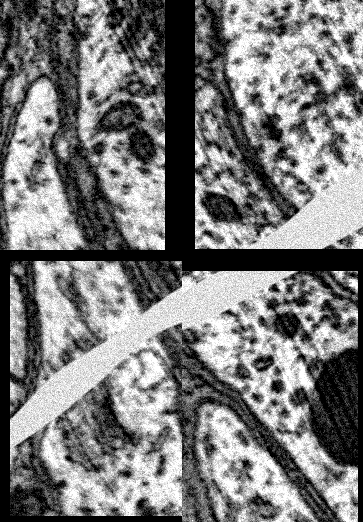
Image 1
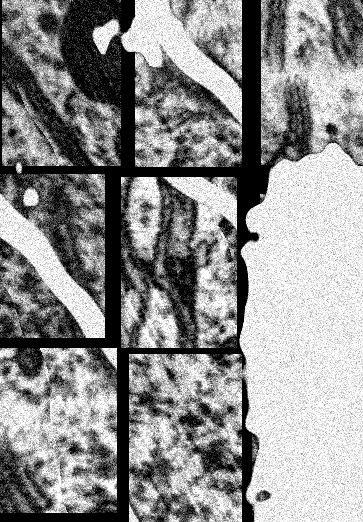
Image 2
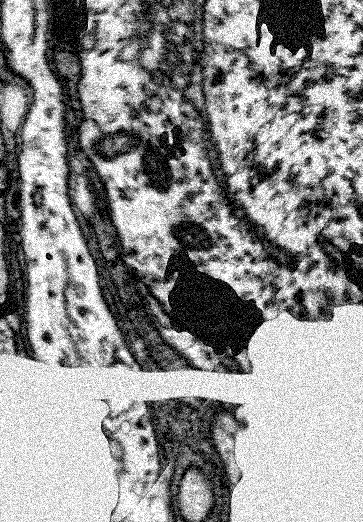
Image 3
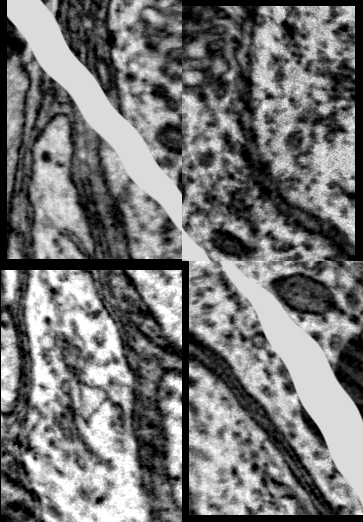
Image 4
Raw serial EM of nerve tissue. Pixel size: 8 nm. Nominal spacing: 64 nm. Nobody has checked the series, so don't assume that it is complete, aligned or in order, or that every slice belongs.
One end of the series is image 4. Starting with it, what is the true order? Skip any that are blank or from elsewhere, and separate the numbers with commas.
4, 1, 2, 3

